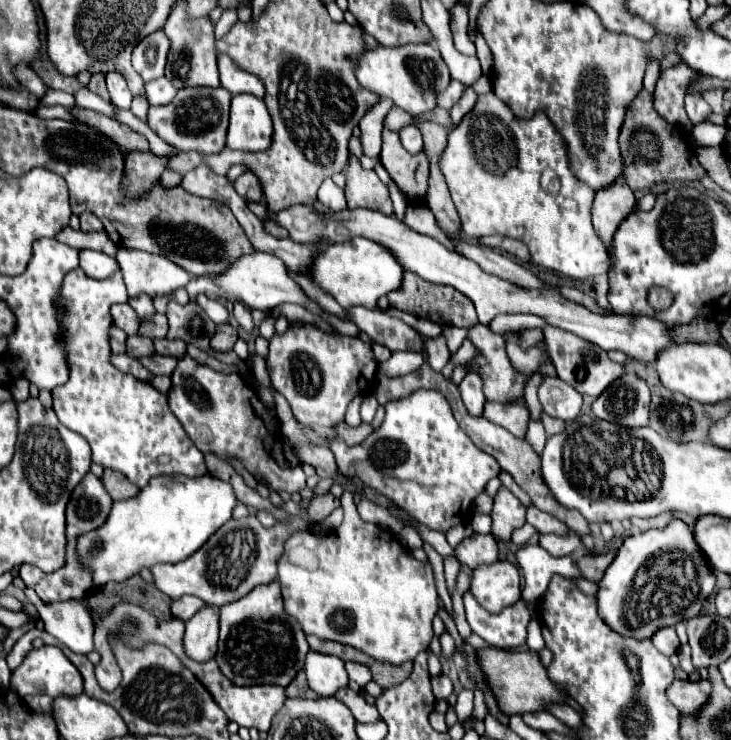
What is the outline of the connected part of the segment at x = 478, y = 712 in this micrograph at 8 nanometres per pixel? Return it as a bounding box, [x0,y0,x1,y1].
[473,690,487,722]

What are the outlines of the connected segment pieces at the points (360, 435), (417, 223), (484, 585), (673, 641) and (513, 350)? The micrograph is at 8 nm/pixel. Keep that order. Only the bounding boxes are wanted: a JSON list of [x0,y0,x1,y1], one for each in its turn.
[[337,422,373,446],[401,204,453,250],[471,562,521,614],[651,628,679,656],[503,332,547,374]]

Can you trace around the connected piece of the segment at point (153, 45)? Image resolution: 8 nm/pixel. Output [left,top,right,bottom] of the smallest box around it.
[133,30,169,84]

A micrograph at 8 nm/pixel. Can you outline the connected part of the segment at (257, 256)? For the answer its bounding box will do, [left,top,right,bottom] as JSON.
[213,252,307,310]

